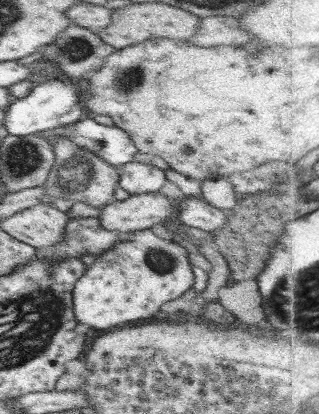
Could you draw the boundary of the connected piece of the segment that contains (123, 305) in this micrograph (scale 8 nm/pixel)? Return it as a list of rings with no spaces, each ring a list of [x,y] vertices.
[[[150,229],[132,233],[131,239],[115,242],[98,254],[74,284],[73,315],[81,328],[109,329],[125,325],[127,321],[145,319],[163,303],[180,297],[193,286],[193,271],[183,247],[169,239],[155,237]]]

